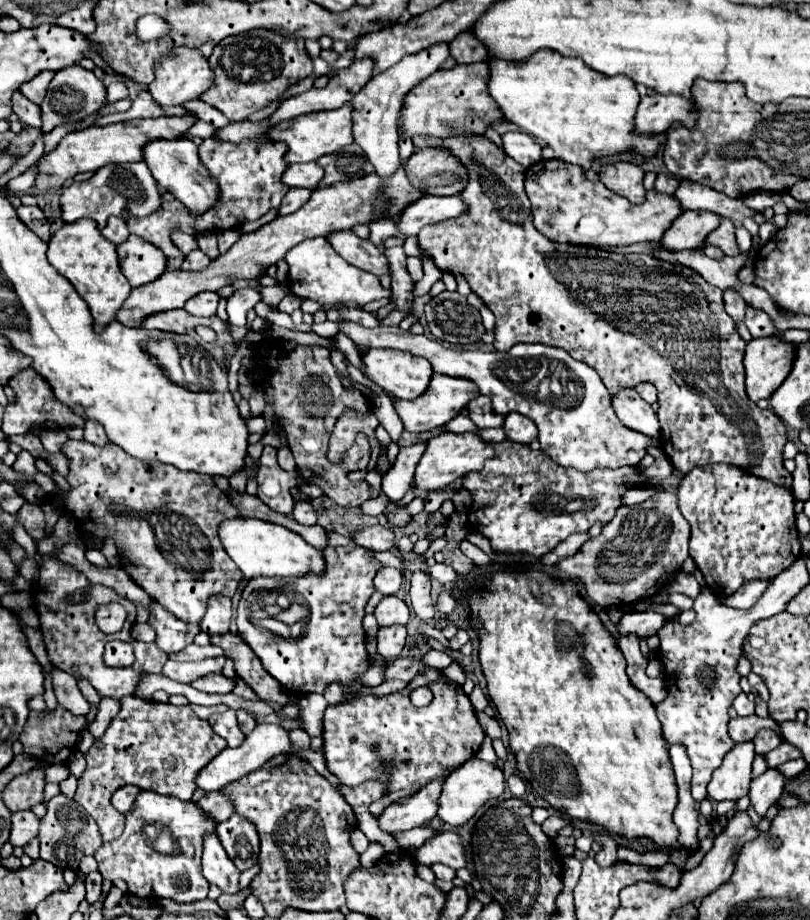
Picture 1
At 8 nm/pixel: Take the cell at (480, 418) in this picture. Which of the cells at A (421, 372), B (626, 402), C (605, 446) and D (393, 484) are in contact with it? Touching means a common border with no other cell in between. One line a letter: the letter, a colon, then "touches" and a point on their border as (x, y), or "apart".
A: apart
B: apart
C: touches (492, 404)
D: apart

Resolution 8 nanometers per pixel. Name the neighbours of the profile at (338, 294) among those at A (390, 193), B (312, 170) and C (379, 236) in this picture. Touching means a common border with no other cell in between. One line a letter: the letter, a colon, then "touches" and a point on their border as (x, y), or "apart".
A: touches (301, 242)
B: apart
C: apart

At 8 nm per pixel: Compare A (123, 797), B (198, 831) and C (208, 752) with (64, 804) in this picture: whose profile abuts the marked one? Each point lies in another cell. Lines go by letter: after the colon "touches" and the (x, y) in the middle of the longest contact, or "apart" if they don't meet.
A: apart
B: touches (98, 849)
C: touches (89, 817)

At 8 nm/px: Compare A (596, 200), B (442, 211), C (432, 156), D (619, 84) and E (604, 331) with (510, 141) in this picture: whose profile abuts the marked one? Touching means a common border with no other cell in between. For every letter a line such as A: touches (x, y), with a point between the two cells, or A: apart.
A: touches (534, 163)
B: apart
C: apart
D: touches (531, 135)
E: touches (513, 159)

